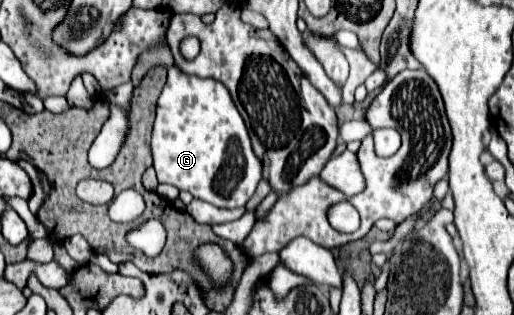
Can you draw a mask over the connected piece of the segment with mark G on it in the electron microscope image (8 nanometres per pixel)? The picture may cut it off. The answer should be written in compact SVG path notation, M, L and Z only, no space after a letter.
M175 66L169 70L167 84L157 102L157 120L153 126L153 168L163 184L173 184L179 190L191 192L195 198L205 200L217 208L237 208L245 206L253 196L259 180L263 178L263 164L255 156L249 140L249 132L241 114L237 112L227 88L215 80L201 80L197 76L187 76Z

